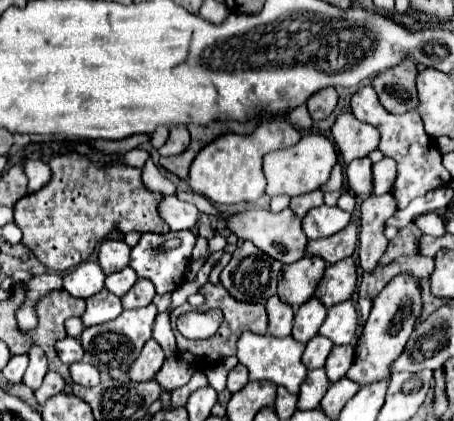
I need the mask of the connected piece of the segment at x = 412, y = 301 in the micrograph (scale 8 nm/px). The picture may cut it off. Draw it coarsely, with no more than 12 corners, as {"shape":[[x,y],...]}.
{"shape":[[395,276],[373,300],[355,362],[359,386],[387,380],[419,314],[419,282]]}

